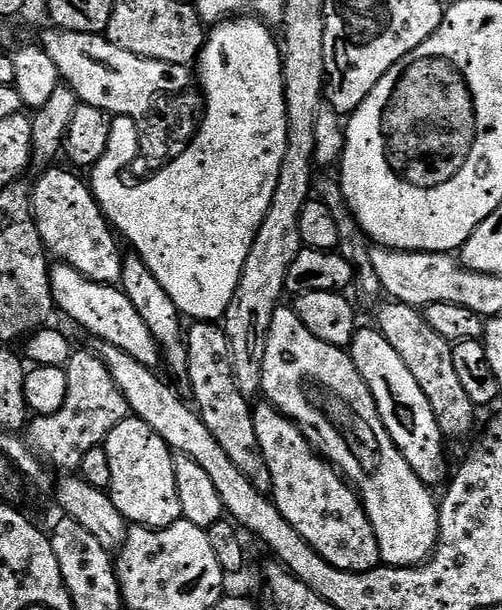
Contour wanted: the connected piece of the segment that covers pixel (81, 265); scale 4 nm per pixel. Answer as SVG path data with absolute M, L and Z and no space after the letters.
M48 168L44 172L48 173L39 182L34 182L31 191L31 210L43 246L56 262L73 267L90 281L115 285L123 276L123 257L112 226L99 209L90 184L84 178L82 181L78 172L66 173L55 168Z

